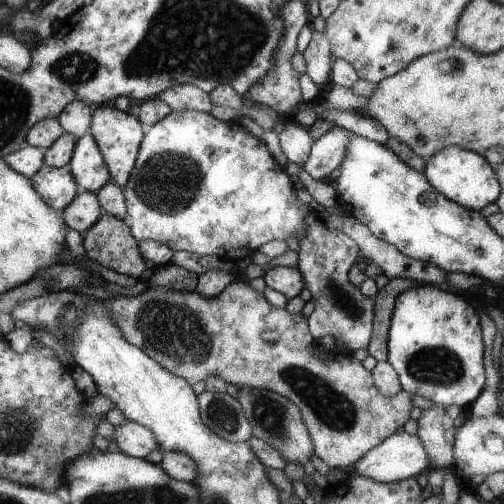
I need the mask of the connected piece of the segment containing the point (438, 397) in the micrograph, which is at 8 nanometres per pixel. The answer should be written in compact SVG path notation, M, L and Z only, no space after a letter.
M412 285L396 296L387 342L388 362L396 370L401 387L411 395L428 397L441 407L456 404L469 407L485 387L485 363L488 350L484 344L479 312L459 292L446 292L433 285Z

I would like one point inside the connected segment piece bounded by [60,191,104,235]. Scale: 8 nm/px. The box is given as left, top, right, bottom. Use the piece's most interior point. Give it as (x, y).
(84, 211)

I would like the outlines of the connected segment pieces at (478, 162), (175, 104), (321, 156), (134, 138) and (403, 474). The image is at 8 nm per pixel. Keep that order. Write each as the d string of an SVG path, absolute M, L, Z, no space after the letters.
M449 146L432 158L426 158L423 172L438 192L473 211L481 211L487 204L496 202L501 193L493 166L481 154L459 146Z
M175 84L168 90L161 92L158 97L160 97L160 100L165 101L174 111L210 113L214 105L209 93L200 90L194 85Z
M334 125L312 145L303 169L316 180L328 180L333 170L342 164L348 148L349 131Z
M113 104L98 106L91 114L90 135L94 137L100 146L104 159L112 174L110 182L116 183L120 188L132 178L133 168L136 166L137 155L140 154L140 142L142 140L142 126L134 116L128 116L126 111L119 111Z
M406 432L389 436L388 439L383 440L372 451L364 455L353 467L353 472L348 473L348 476L356 474L384 484L395 483L409 478L414 479L419 474L430 471L428 452L426 452L422 440L418 436L409 435Z

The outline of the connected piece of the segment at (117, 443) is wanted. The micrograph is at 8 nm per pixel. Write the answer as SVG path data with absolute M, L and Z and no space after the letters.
M132 421L114 427L112 444L129 457L145 459L153 450L159 448L153 432Z

